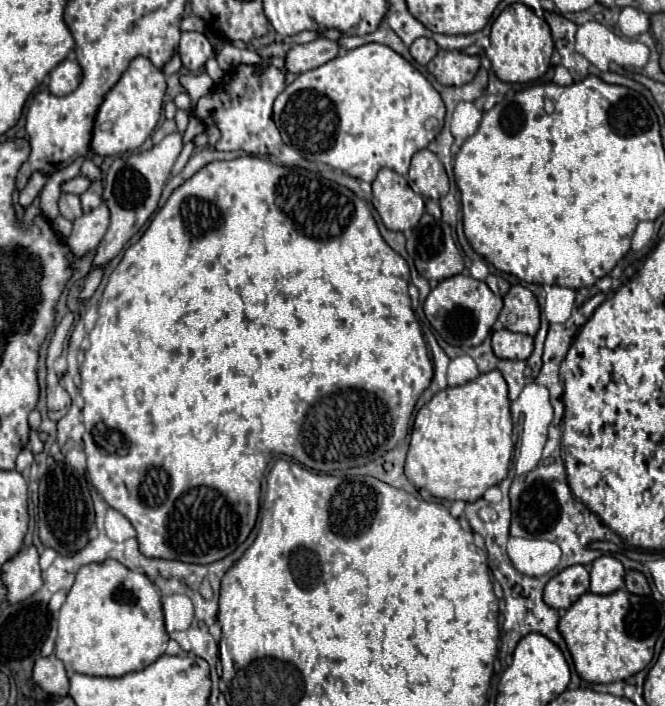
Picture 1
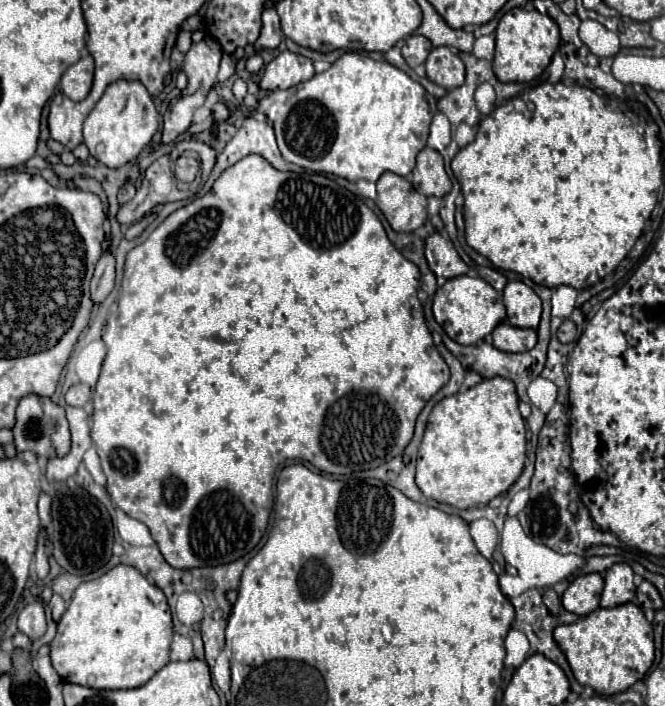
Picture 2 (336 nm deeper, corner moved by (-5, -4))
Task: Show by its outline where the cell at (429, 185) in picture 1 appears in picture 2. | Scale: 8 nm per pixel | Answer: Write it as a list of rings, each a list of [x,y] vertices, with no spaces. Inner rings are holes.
[[[425,147],[416,157],[416,165],[413,169],[413,181],[415,189],[427,197],[445,197],[451,191],[451,179],[445,173],[443,157],[435,151]]]

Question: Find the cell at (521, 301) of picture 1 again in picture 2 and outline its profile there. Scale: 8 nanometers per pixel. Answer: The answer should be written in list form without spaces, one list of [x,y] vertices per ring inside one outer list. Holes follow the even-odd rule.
[[[523,281],[507,283],[503,291],[503,301],[507,307],[507,319],[513,327],[537,329],[541,317],[541,299]]]

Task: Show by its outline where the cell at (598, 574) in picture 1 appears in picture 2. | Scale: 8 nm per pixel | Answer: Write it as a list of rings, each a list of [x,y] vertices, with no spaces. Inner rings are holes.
[[[615,563],[605,571],[605,589],[601,595],[601,607],[617,607],[635,599],[633,569],[625,563]]]

